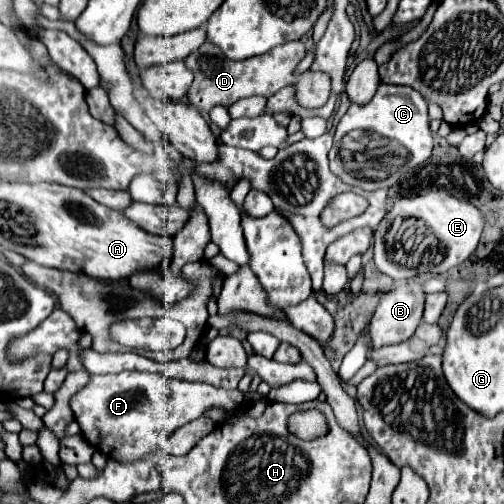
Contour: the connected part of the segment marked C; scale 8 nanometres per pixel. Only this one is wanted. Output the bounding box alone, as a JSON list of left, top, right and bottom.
[329,83,433,191]

